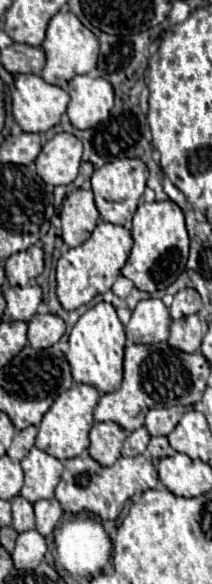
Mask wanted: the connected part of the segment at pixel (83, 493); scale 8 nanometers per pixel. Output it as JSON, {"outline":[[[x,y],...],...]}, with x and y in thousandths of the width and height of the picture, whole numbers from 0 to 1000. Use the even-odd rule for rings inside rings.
{"outline":[[[392,777],[363,784],[307,788],[297,798],[307,798],[297,815],[259,836],[259,853],[278,856],[288,870],[325,880],[410,873],[410,877],[458,880],[476,890],[542,890],[571,880],[580,863],[646,839],[731,836],[731,829],[750,825],[741,805],[722,801],[712,788],[693,788],[684,781],[637,781],[637,784],[571,781],[533,798],[495,801],[495,798],[467,798],[429,781]]]}

